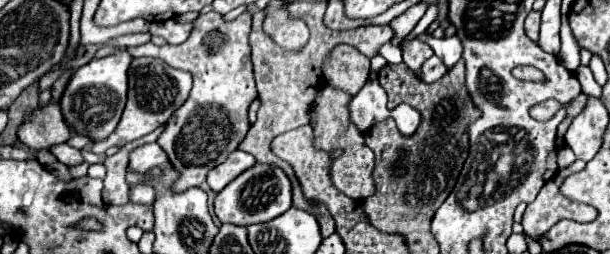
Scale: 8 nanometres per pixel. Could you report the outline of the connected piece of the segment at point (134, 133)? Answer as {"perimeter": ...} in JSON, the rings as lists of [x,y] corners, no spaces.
{"perimeter":[[[132,58],[132,64],[128,68],[128,102],[122,112],[122,118],[116,130],[110,134],[110,138],[95,142],[92,151],[104,155],[110,147],[122,148],[124,144],[150,134],[186,102],[190,86],[192,86],[192,78],[188,72],[170,68],[166,62],[158,58]]]}

